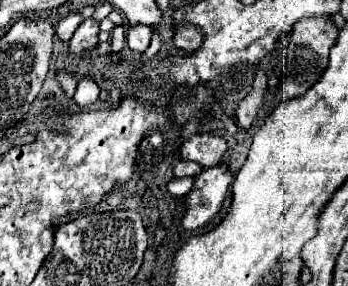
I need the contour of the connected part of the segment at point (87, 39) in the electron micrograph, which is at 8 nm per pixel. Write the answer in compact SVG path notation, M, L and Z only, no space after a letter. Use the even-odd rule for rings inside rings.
M86 18L74 32L70 44L68 44L68 52L72 56L90 56L90 52L98 46L98 22L94 18Z

